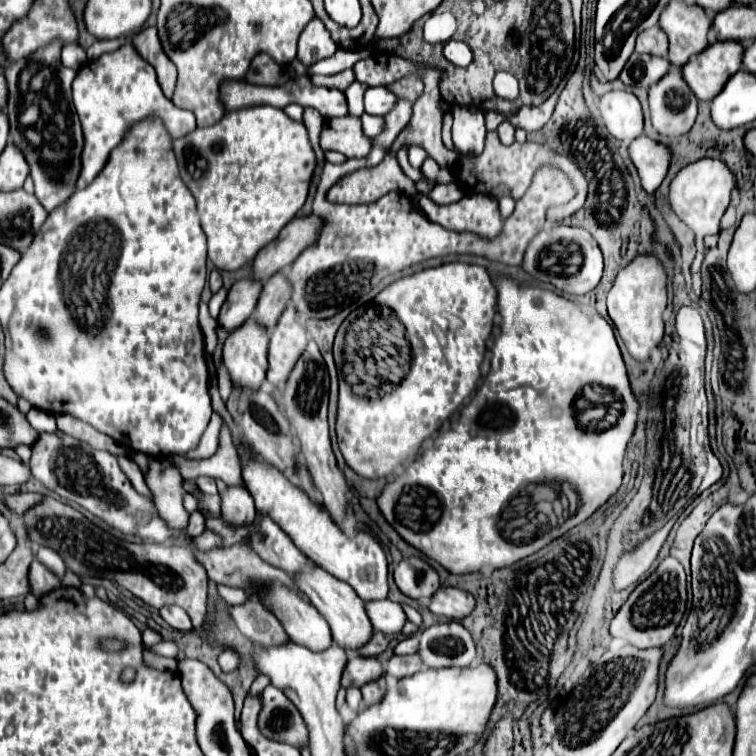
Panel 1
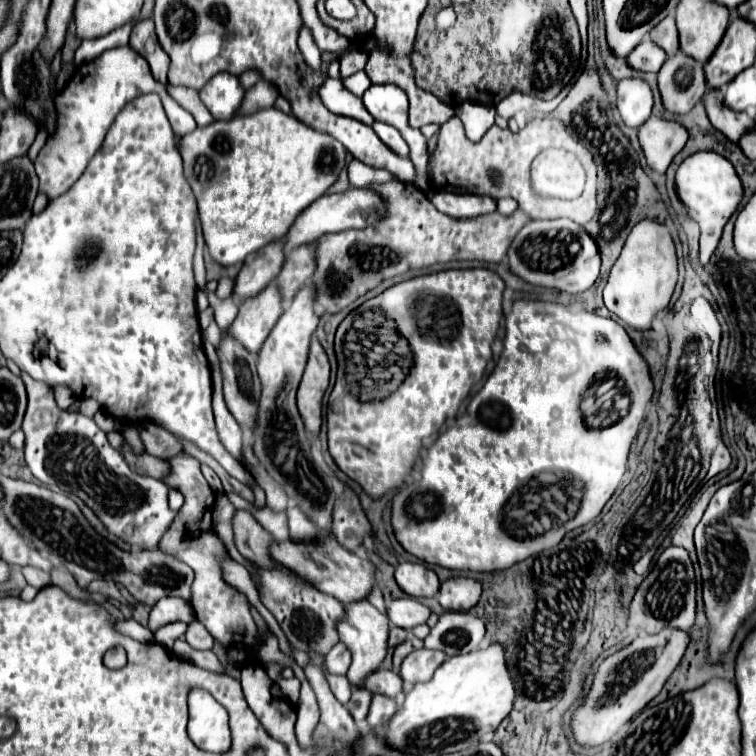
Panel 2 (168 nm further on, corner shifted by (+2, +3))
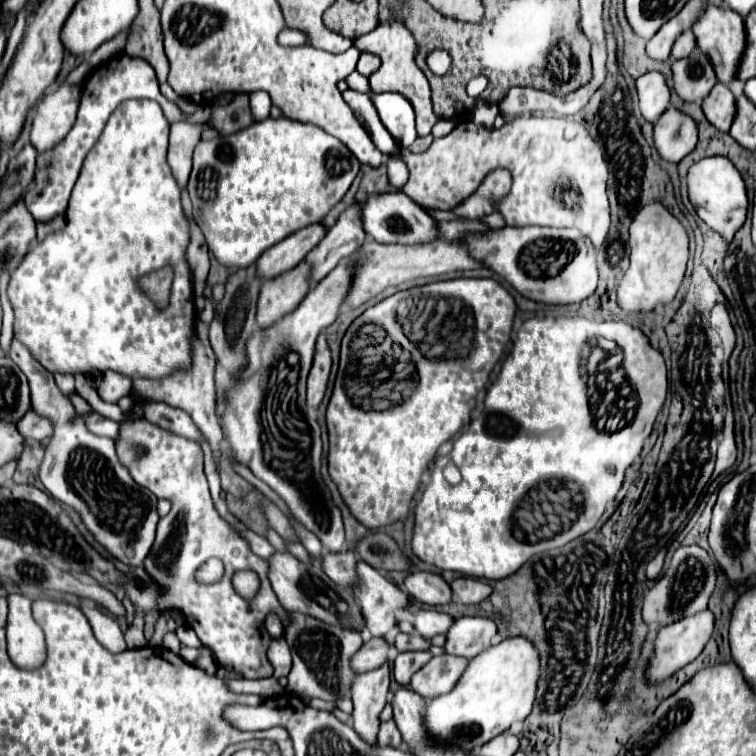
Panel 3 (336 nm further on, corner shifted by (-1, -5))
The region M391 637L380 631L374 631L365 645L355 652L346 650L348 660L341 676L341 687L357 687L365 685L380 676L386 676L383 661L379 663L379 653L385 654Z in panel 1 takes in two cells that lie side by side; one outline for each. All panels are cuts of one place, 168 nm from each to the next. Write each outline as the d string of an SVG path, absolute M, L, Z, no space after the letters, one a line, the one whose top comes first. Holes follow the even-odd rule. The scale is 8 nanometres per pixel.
M374 631L373 634L371 634L371 638L367 643L365 643L365 645L359 647L355 652L346 650L346 655L348 655L348 657L351 654L374 658L381 657L379 653L381 653L381 651L382 654L386 653L390 640L391 637L385 636L385 634L380 633L380 631Z
M351 654L341 676L341 687L357 687L365 685L380 676L386 676L383 661L379 657L365 657Z

